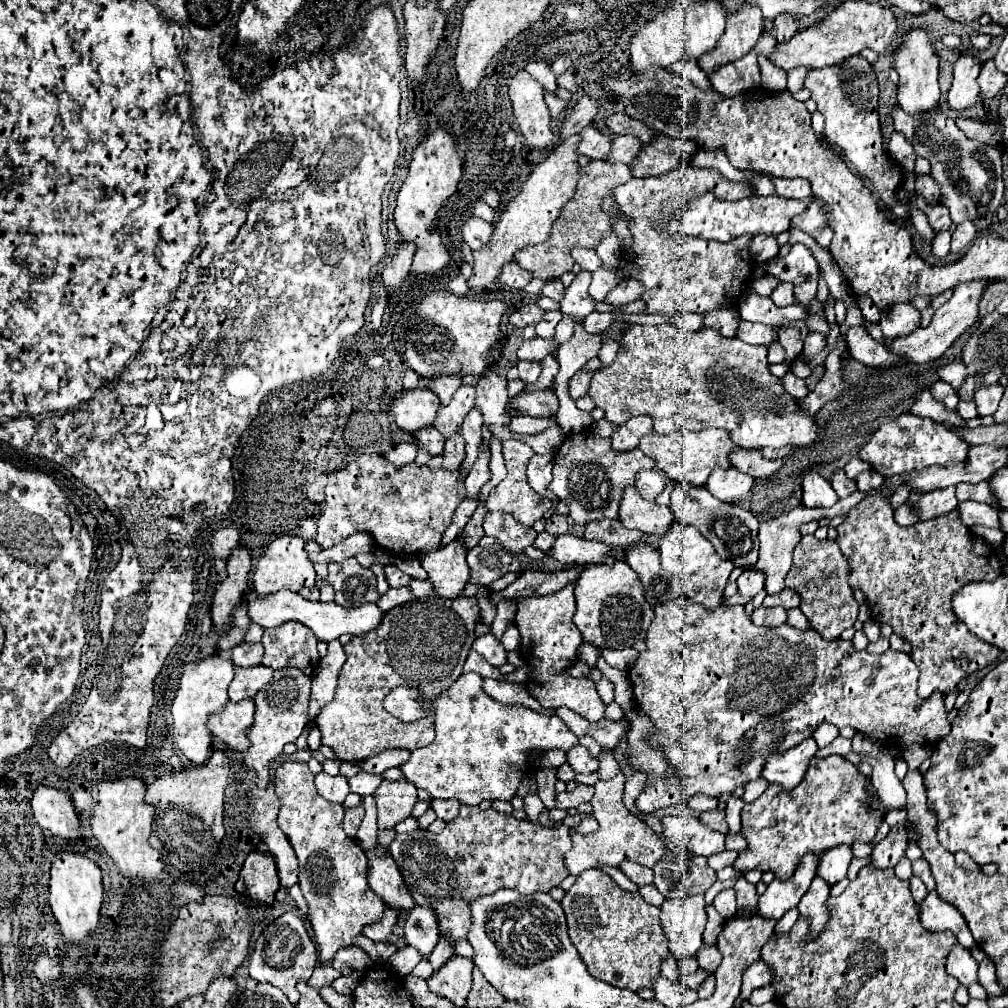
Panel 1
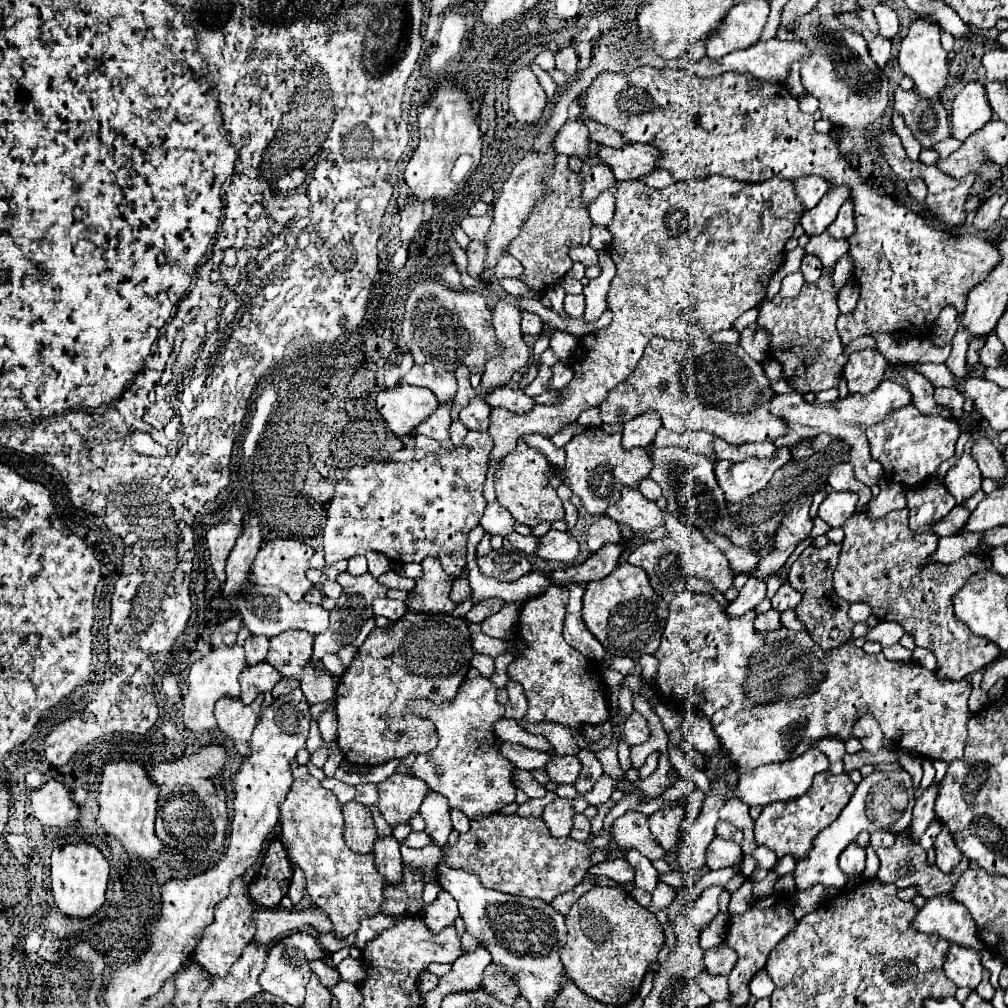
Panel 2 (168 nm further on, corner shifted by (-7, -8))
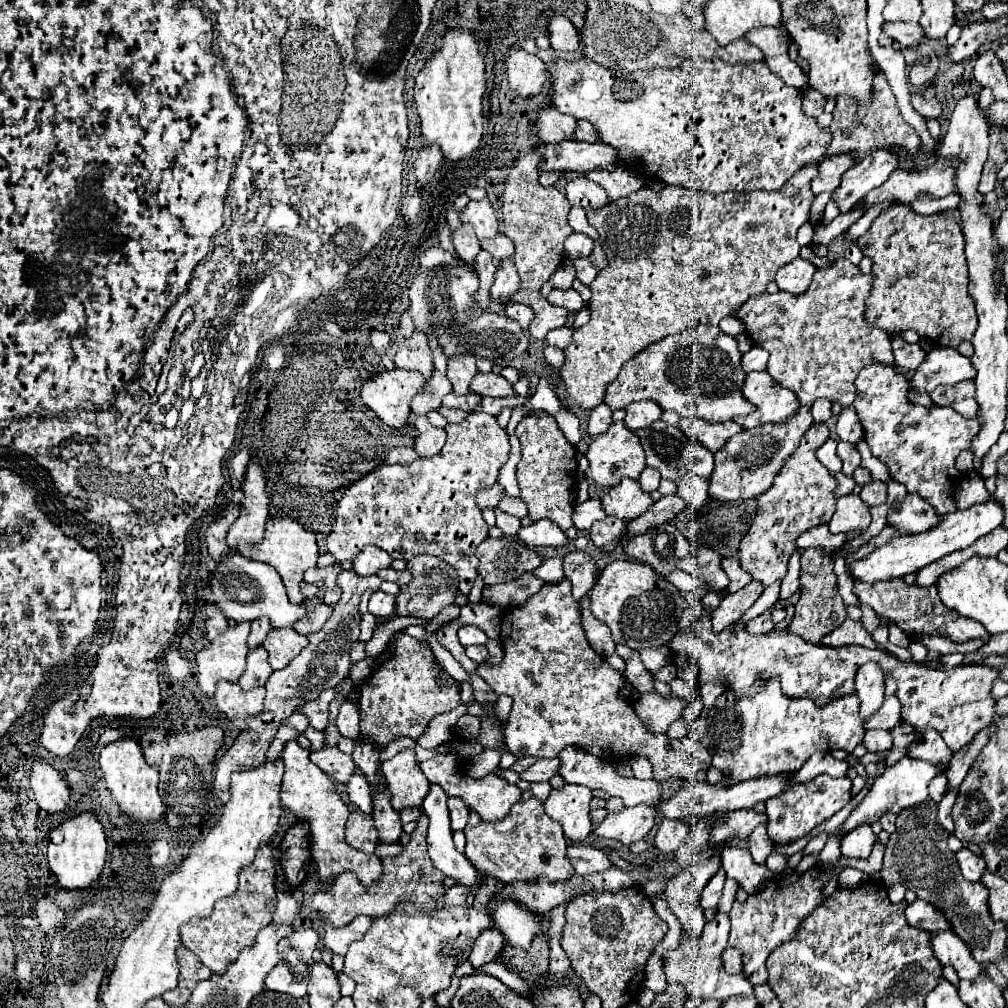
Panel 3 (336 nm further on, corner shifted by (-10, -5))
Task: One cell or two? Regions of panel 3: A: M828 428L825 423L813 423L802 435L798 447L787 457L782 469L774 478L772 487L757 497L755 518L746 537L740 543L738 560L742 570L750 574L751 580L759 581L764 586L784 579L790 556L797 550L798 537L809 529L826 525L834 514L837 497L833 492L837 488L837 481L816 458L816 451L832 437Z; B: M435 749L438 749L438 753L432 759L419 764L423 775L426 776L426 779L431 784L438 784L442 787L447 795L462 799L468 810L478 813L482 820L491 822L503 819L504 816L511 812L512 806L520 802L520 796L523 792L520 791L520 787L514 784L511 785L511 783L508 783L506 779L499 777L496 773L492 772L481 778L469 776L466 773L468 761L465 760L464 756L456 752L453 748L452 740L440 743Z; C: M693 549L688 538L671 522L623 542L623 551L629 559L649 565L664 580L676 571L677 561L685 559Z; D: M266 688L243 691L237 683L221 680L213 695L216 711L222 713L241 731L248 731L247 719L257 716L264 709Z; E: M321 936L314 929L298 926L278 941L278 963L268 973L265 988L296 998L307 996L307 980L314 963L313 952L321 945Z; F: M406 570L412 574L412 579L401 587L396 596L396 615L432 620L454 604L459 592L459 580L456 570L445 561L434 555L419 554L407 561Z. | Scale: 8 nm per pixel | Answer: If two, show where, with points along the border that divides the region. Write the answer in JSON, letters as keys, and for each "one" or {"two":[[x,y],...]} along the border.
{"A":"one","B":"one","C":"one","D":"one","E":"one","F":"one"}

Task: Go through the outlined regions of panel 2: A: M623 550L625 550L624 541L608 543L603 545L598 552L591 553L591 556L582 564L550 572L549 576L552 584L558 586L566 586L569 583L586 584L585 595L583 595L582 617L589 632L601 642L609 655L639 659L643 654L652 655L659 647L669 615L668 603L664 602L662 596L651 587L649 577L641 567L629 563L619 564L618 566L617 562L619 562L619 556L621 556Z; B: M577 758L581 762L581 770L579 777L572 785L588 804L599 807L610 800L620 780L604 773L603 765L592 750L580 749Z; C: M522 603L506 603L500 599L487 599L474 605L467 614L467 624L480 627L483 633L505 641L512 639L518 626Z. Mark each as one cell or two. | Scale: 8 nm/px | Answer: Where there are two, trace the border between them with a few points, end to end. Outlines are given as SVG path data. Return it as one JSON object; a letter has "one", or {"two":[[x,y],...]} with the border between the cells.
{"A":{"two":[[617,566],[602,578],[591,580],[586,584]]},"B":{"two":[[604,773],[594,782],[584,796]]},"C":{"two":[[506,603],[490,615],[480,626]]}}

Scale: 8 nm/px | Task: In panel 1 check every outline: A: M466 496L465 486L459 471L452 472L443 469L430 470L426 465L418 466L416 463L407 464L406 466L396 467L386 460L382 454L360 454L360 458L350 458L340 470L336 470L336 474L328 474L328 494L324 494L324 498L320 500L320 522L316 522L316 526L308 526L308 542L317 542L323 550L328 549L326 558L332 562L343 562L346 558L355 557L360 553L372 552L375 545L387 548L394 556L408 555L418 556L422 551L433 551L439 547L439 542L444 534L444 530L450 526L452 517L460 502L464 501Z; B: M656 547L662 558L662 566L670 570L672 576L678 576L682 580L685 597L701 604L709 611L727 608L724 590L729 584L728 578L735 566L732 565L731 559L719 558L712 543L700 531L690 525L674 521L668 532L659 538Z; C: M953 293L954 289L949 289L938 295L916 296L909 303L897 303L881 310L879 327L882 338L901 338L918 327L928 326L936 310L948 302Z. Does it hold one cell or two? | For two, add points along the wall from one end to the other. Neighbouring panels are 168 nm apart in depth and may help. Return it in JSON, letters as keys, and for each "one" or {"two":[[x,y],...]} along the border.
{"A":{"two":[[375,544],[368,532],[356,532],[328,549]]},"B":"one","C":{"two":[[908,303],[919,314],[920,326]]}}

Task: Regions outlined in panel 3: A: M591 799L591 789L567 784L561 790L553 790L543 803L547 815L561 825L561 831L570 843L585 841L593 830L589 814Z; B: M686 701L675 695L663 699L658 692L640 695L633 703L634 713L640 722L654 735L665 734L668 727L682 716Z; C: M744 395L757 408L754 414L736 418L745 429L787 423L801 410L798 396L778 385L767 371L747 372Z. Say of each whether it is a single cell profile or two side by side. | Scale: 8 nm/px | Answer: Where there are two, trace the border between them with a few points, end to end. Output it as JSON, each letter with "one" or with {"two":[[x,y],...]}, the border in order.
{"A":"one","B":"one","C":"one"}

